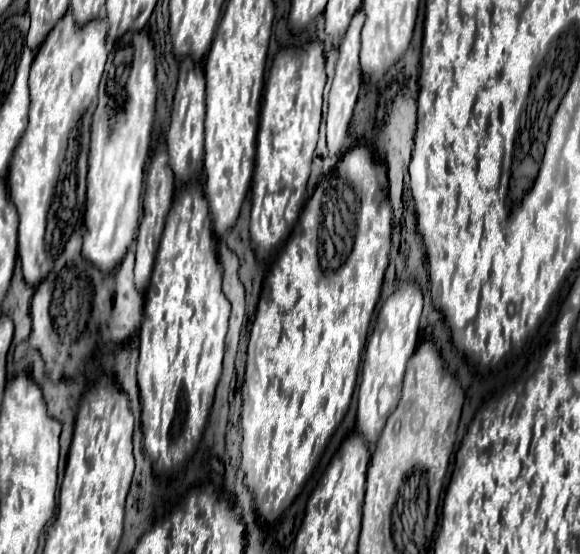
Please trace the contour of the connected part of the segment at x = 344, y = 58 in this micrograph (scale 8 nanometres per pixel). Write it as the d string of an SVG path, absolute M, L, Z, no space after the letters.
M359 8L357 14L353 16L343 42L339 46L339 60L335 66L335 78L331 84L331 92L329 92L329 108L327 108L327 148L331 156L339 154L339 148L343 146L343 140L347 136L347 126L357 102L357 94L359 94L359 86L361 86L361 68L359 68L359 36L361 36L361 28L365 22L365 12Z

